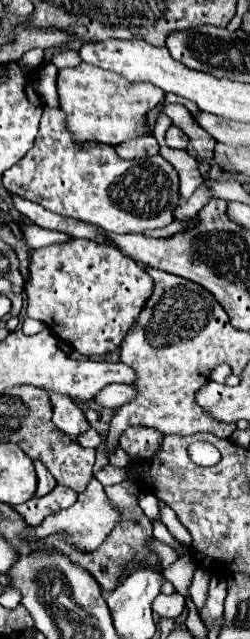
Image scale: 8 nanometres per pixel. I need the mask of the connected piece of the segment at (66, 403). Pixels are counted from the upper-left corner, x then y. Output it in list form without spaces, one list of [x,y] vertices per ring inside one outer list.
[[[51,393],[51,405],[53,405],[53,423],[69,435],[73,441],[77,441],[77,435],[89,429],[89,423],[83,415],[83,409],[75,405],[69,397],[61,397],[57,393]]]

